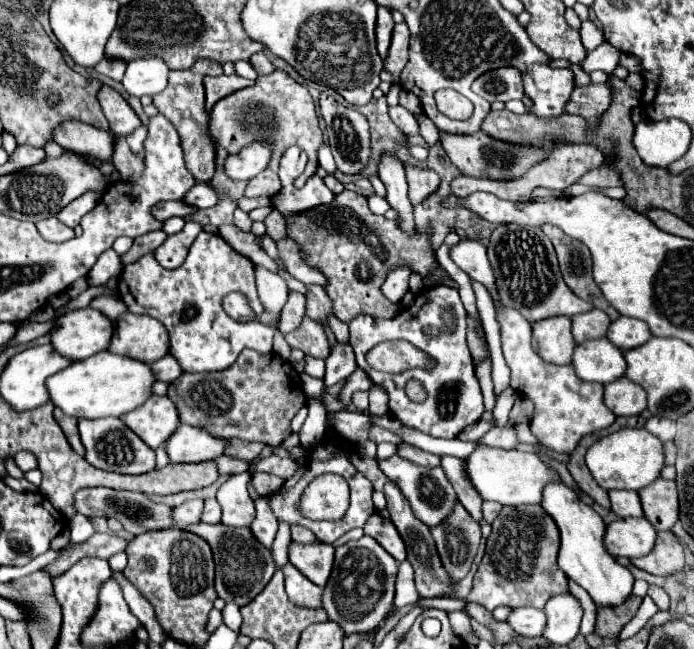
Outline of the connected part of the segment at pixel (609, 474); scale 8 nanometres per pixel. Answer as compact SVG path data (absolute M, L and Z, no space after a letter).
M624 428L600 438L586 452L586 466L592 478L604 490L642 490L646 484L660 476L664 466L662 442L644 428Z

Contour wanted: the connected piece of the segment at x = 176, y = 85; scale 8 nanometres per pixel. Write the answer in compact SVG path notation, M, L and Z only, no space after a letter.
M198 60L192 68L172 70L166 90L154 96L154 106L160 110L160 114L164 114L174 124L174 128L180 134L182 150L184 150L184 162L186 162L186 168L190 170L190 174L196 178L196 182L210 182L210 178L214 176L214 142L212 142L212 138L208 134L208 118L210 116L204 110L204 84L202 84L202 78L206 74L220 76L222 74L222 64L214 64L214 60Z

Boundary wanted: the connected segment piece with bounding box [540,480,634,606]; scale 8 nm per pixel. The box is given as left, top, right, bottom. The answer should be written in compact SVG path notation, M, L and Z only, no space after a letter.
M562 480L550 482L544 488L542 504L540 504L556 522L560 530L560 552L558 552L558 566L566 572L568 578L578 582L598 606L618 606L630 596L634 578L628 568L620 566L604 548L602 534L604 534L604 520L586 506L578 494L568 488Z

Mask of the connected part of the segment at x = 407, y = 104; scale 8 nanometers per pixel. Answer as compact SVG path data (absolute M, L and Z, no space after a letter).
M402 90L402 92L400 92L400 106L404 106L406 110L410 110L414 116L420 116L420 114L422 114L420 100L418 100L414 94L406 92L406 90Z

